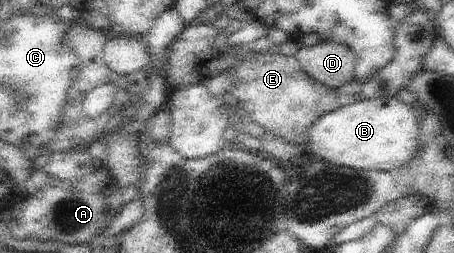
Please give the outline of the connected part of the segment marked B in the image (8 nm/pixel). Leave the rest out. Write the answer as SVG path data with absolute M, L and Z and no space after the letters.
M396 98L360 99L323 115L310 127L306 143L302 146L305 155L331 166L359 170L389 172L406 165L421 148L422 121L416 118L416 107Z

